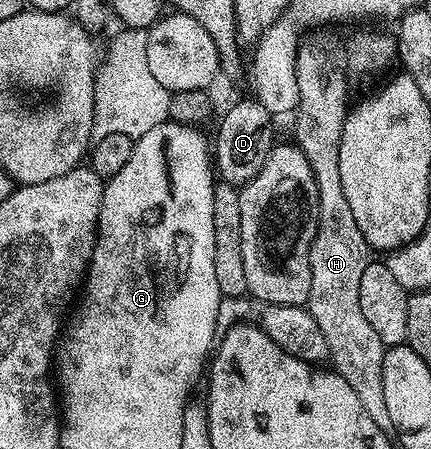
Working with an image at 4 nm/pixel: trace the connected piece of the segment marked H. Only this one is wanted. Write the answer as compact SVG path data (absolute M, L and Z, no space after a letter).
M310 39L299 46L294 68L300 99L292 119L292 139L312 169L318 194L318 228L310 246L312 289L308 309L328 341L333 370L356 392L360 405L364 405L364 413L372 417L381 431L390 433L394 426L384 402L382 380L386 348L360 309L360 277L372 262L372 248L364 241L364 233L360 233L356 217L352 217L352 209L348 209L348 197L344 197L344 188L340 186L340 137L348 110L348 64L341 46L330 47L326 39Z

